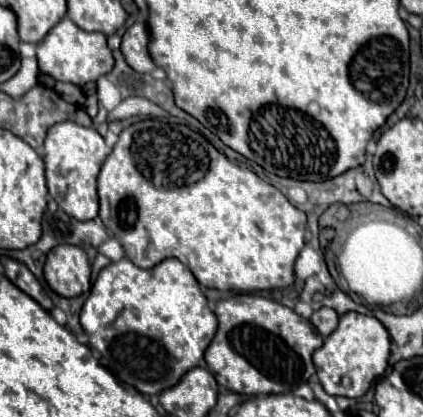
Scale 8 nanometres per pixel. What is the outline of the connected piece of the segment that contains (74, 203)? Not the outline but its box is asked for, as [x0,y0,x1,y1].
[43,122,111,220]

